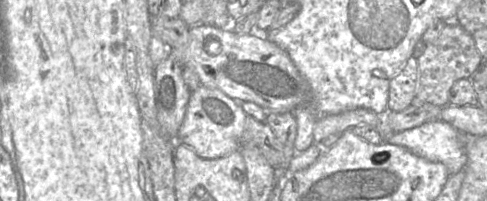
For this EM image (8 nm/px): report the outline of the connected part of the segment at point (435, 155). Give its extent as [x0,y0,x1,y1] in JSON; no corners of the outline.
[384,120,467,175]

